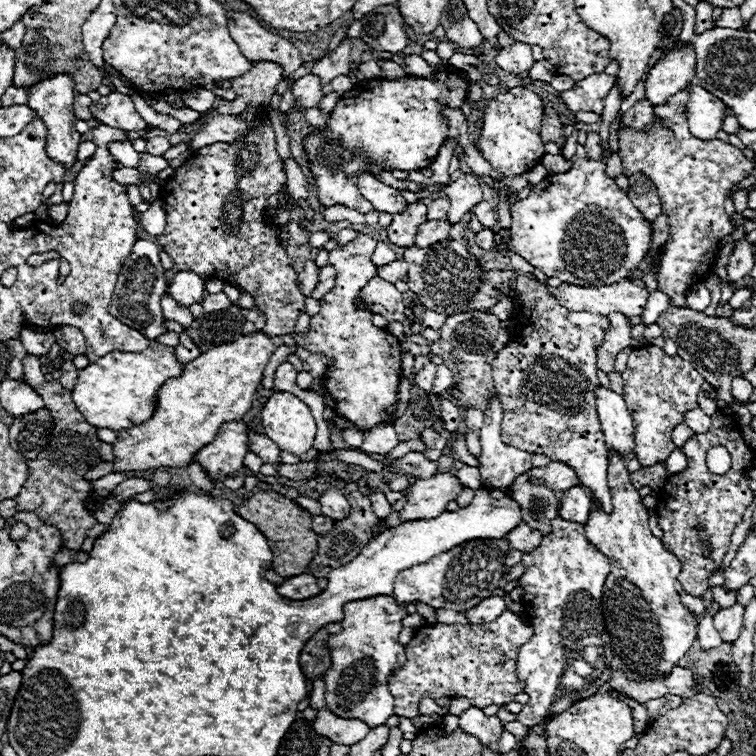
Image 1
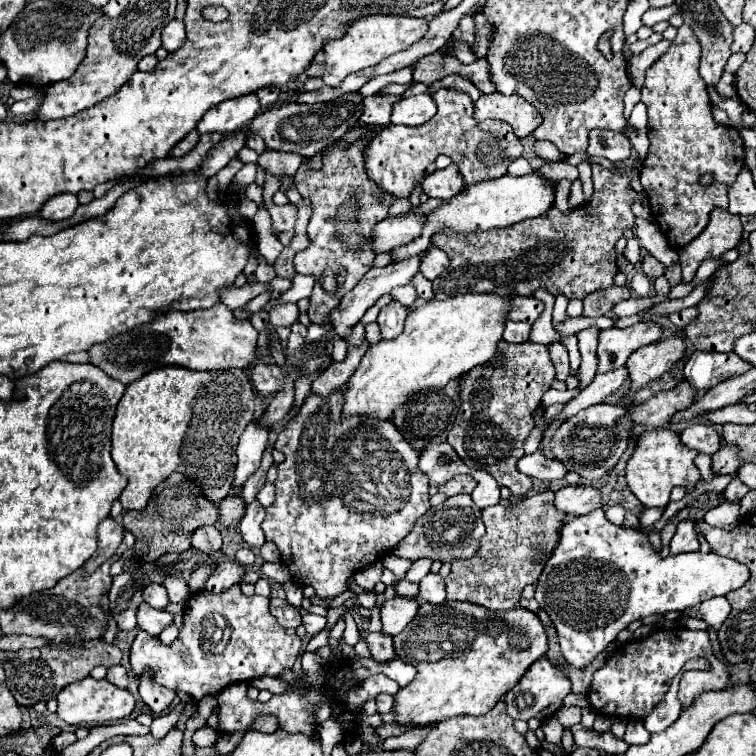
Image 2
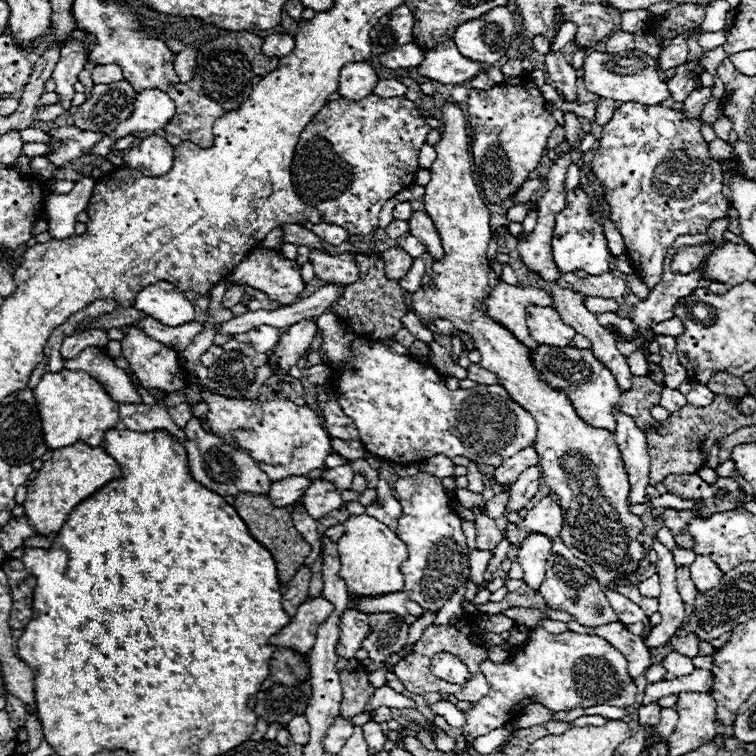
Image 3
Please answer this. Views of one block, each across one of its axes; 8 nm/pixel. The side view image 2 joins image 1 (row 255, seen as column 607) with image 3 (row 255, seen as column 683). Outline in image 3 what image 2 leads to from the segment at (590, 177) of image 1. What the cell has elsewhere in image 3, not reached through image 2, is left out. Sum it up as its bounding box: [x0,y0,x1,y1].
[552,188,610,276]

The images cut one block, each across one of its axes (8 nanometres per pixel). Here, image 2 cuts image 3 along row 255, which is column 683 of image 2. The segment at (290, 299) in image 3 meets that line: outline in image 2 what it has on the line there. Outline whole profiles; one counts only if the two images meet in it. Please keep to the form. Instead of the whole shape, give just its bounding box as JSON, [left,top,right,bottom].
[680,208,744,282]

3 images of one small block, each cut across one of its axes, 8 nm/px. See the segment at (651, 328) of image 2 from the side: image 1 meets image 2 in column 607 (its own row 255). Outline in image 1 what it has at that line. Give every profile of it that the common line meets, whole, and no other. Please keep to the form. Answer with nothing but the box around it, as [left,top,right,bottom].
[292,234,402,430]

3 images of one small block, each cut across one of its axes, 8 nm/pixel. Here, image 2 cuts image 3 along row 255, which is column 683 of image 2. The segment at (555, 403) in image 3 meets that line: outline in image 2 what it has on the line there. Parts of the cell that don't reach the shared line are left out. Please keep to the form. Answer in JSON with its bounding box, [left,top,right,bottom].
[626,428,700,508]

